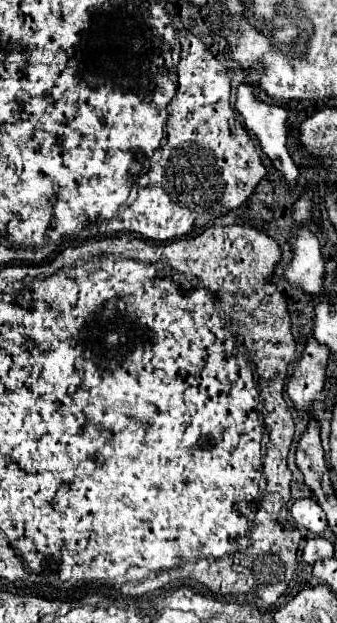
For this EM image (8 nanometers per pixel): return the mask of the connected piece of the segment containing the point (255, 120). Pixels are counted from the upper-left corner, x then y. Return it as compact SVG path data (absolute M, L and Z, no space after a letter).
M240 85L238 87L238 95L236 95L236 109L242 113L244 117L244 123L246 127L256 135L258 143L260 143L260 149L270 157L272 165L282 173L282 177L286 179L286 185L288 189L294 189L298 185L298 167L294 165L292 157L288 155L288 149L286 149L286 109L278 107L278 105L266 105L262 101L258 101L252 93L254 89L250 85Z

